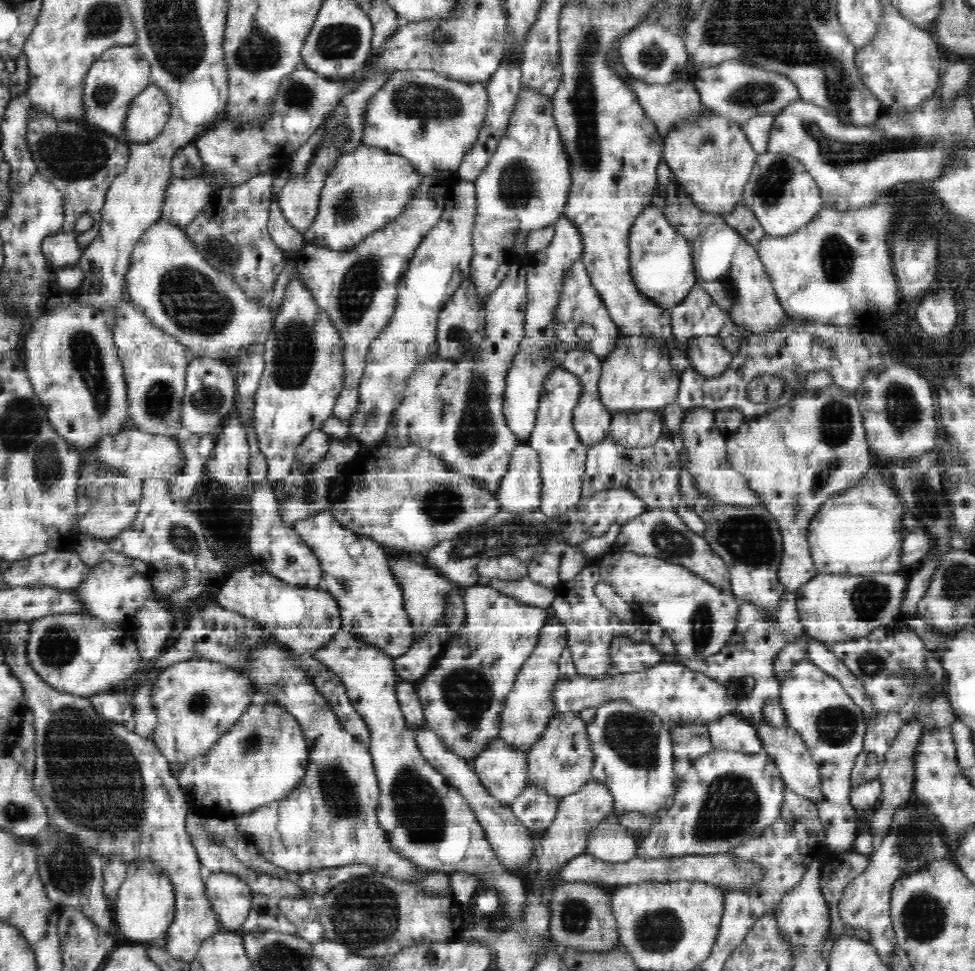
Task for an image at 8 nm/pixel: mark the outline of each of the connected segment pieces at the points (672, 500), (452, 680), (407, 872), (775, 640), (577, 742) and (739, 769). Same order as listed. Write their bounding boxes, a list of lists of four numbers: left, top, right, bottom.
[[578,429,706,536],[415,584,552,762],[233,644,450,894],[684,592,805,728],[527,713,593,798],[637,749,785,859]]

